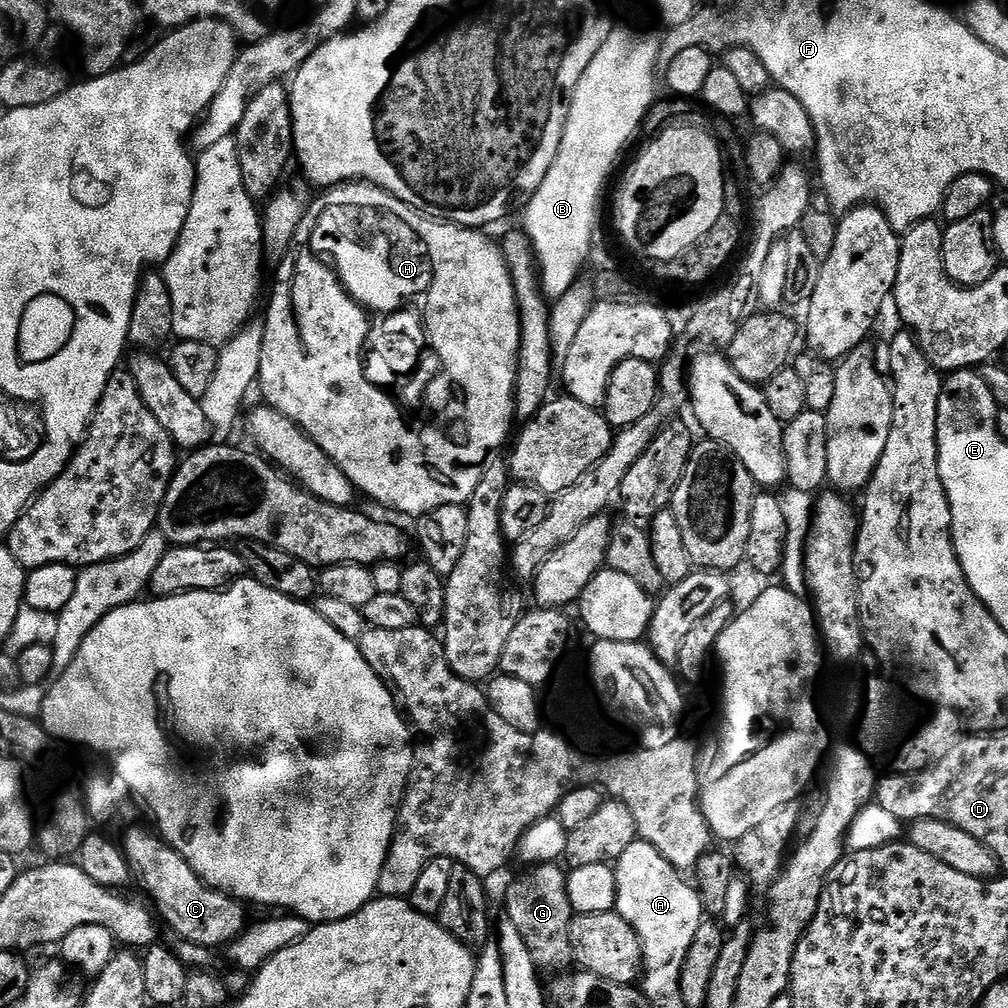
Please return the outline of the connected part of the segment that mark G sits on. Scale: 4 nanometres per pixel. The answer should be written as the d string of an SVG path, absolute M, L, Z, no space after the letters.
M559 863L538 864L529 867L504 892L506 918L514 922L518 934L530 946L534 962L541 973L560 974L573 967L570 946L570 922L574 911L567 894L568 877Z

